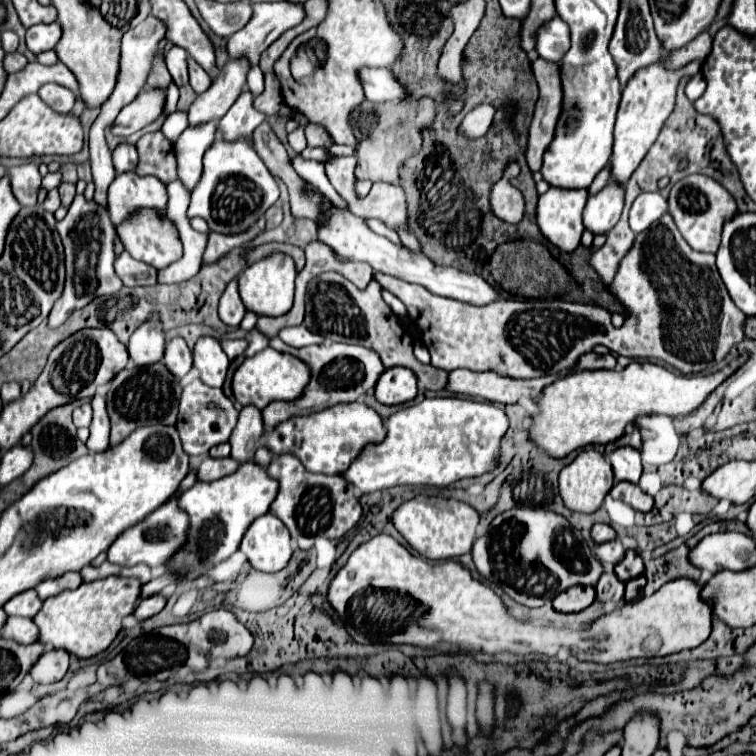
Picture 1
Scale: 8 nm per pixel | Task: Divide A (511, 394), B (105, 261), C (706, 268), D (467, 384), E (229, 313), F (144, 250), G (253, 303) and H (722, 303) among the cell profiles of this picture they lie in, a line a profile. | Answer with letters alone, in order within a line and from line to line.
A D
B
C H
E
F
G

